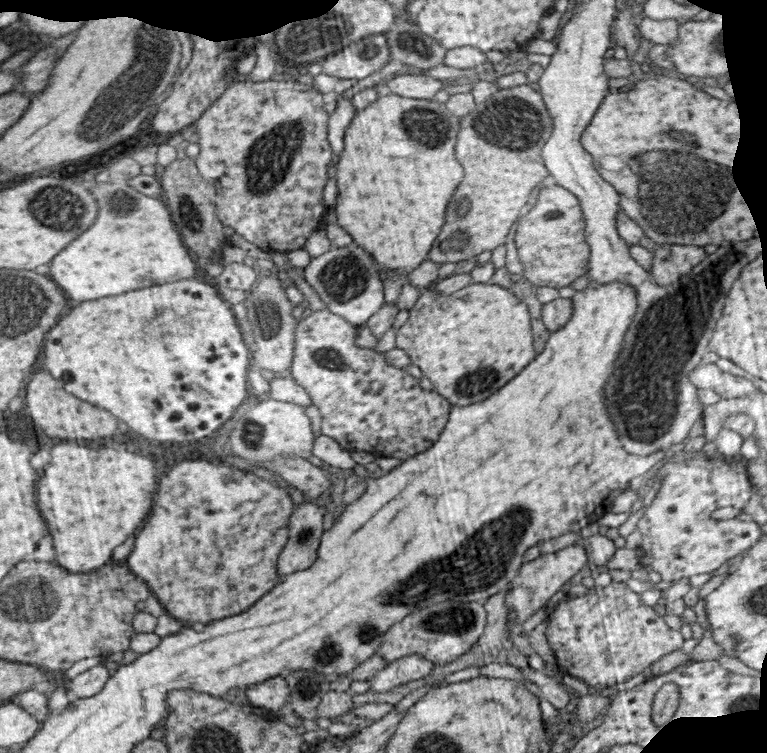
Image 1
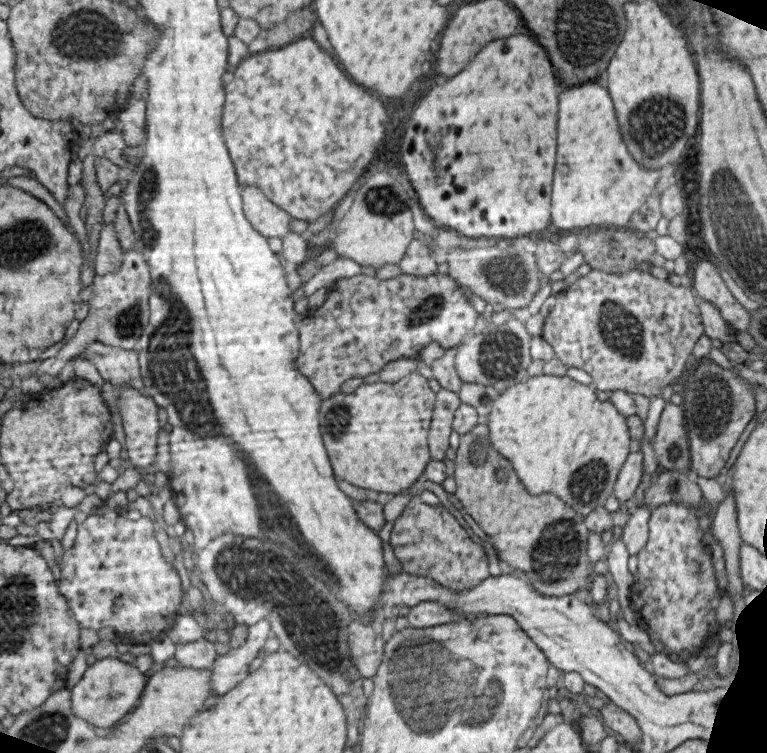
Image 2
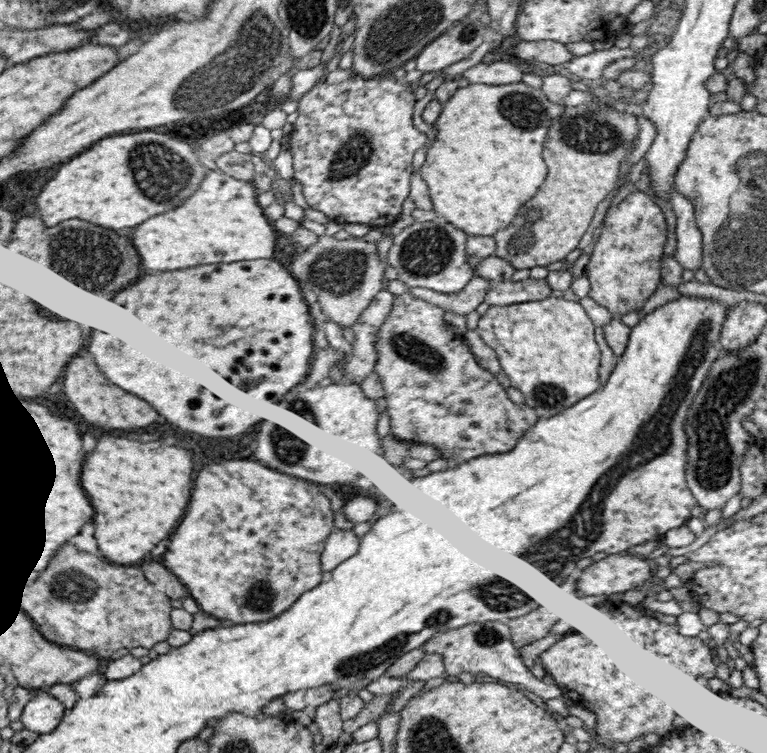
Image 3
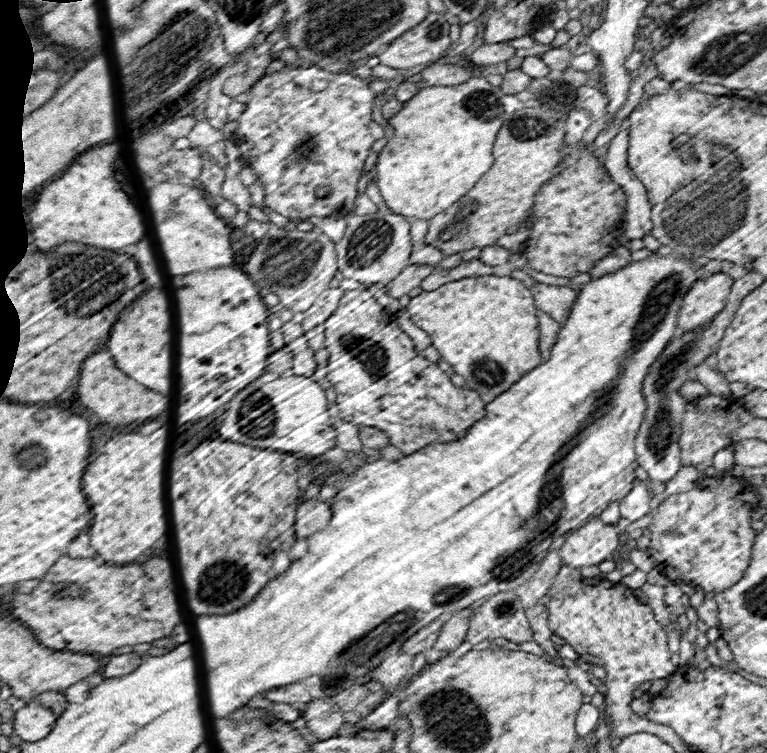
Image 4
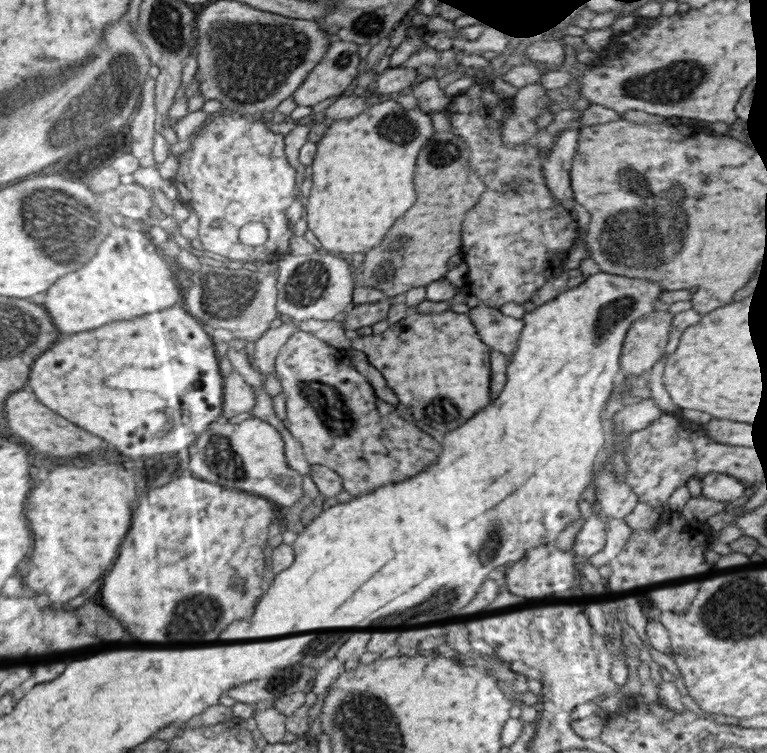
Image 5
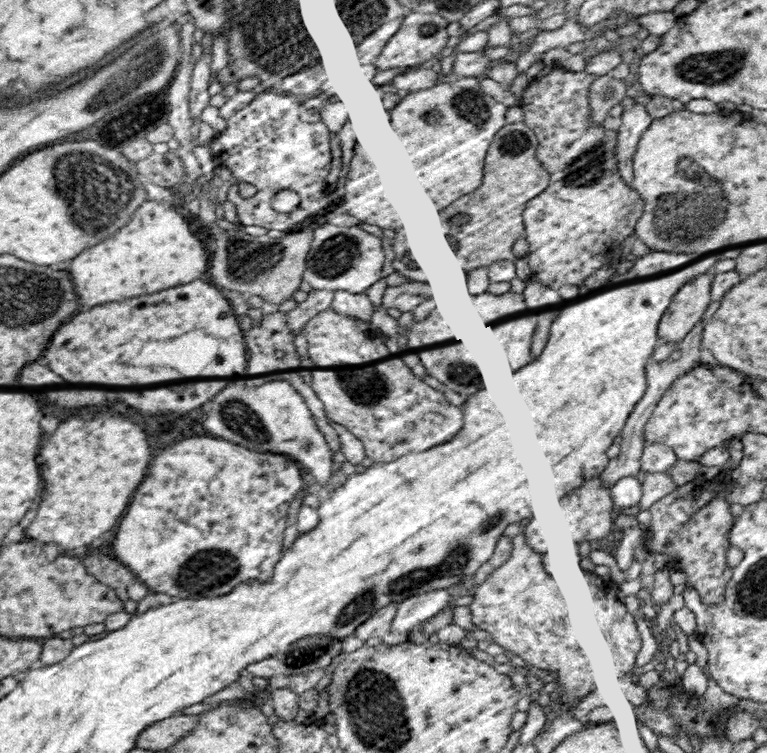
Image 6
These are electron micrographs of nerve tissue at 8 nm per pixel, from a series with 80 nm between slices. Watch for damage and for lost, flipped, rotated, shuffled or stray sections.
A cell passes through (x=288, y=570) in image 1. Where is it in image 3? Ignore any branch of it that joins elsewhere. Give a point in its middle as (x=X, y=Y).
(x=341, y=546)

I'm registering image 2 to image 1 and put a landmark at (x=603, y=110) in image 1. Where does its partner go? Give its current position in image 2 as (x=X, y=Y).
(x=537, y=650)

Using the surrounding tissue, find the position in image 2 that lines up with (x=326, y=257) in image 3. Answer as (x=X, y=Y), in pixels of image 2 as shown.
(x=533, y=270)

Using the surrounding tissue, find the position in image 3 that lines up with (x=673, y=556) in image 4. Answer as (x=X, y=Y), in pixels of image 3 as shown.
(x=716, y=588)

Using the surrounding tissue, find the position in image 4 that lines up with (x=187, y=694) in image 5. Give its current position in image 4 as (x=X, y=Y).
(x=222, y=697)

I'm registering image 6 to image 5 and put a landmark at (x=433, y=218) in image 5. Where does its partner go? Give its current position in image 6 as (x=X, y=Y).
(x=502, y=201)

